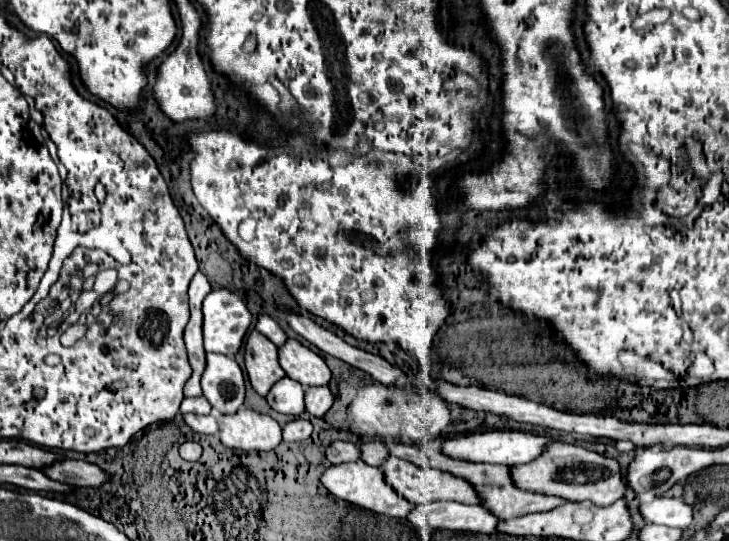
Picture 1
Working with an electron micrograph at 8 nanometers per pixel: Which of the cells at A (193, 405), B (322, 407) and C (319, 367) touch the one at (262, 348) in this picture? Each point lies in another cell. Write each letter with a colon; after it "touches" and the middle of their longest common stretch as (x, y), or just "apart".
A: apart
B: apart
C: touches (279, 363)

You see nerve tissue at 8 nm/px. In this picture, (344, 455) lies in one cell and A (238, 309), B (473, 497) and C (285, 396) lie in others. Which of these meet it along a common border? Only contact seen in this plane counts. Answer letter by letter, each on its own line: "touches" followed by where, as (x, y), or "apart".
A: apart
B: apart
C: apart

